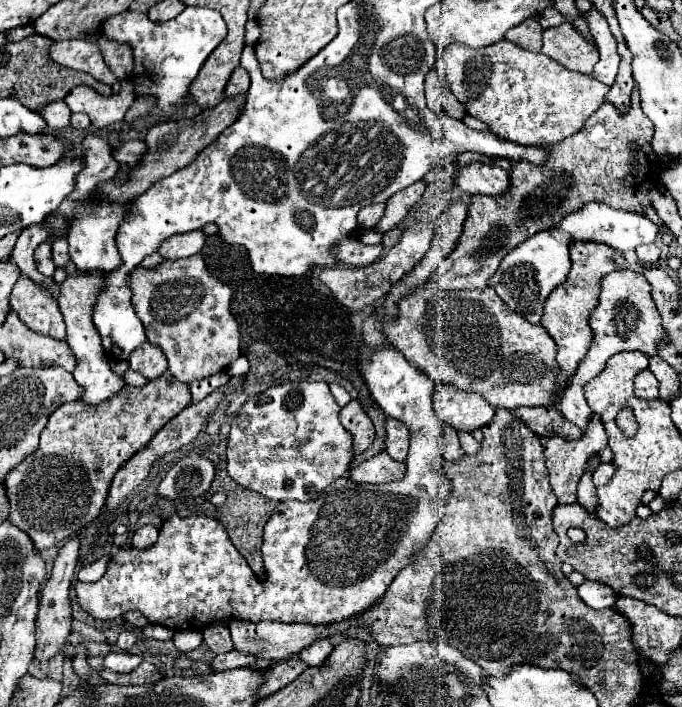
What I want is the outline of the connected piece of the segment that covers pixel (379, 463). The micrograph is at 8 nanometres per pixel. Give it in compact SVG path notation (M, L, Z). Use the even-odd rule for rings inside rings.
M380 452L374 458L362 462L360 466L350 470L350 478L354 482L372 482L372 484L386 484L400 480L406 474L406 464L392 460L388 452Z

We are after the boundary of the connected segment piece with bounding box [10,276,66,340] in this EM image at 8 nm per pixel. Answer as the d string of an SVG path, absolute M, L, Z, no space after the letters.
M28 276L18 278L10 296L10 306L30 330L56 340L66 340L64 318L56 300L28 280Z

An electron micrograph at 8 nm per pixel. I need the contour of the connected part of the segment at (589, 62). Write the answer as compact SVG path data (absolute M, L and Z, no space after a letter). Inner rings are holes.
M564 22L556 28L546 28L542 32L544 46L542 52L552 60L560 62L568 70L580 74L592 74L598 62L598 48L588 42L572 22Z

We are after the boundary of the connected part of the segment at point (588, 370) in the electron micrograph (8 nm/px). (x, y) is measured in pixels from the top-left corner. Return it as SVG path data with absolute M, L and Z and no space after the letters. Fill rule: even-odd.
M614 270L606 276L602 276L602 292L598 298L598 308L590 314L588 320L592 328L592 346L588 354L582 358L582 364L578 364L576 374L572 376L568 388L562 392L560 398L560 412L566 420L574 422L582 430L588 426L588 416L590 416L590 406L584 398L584 386L590 382L590 378L598 376L608 358L624 352L624 350L640 350L648 356L656 356L656 346L660 340L666 340L666 330L660 324L658 310L654 306L654 300L650 296L650 284L646 284L646 278L642 274L636 274L632 270Z

